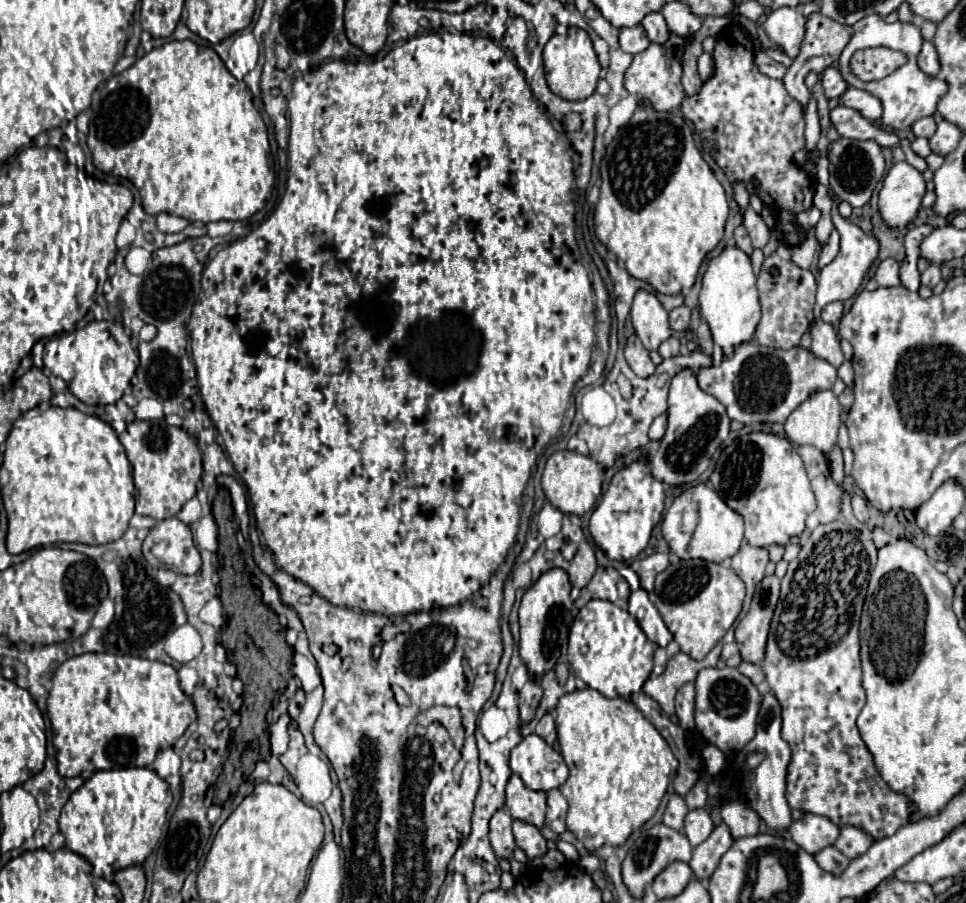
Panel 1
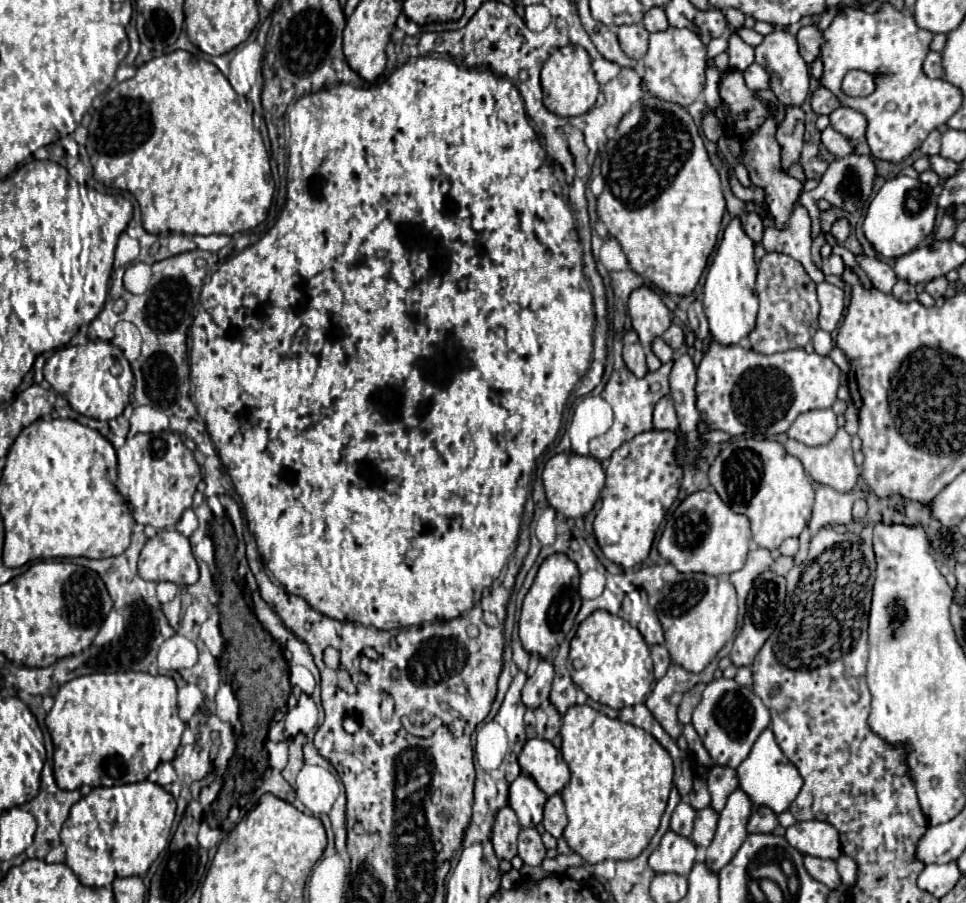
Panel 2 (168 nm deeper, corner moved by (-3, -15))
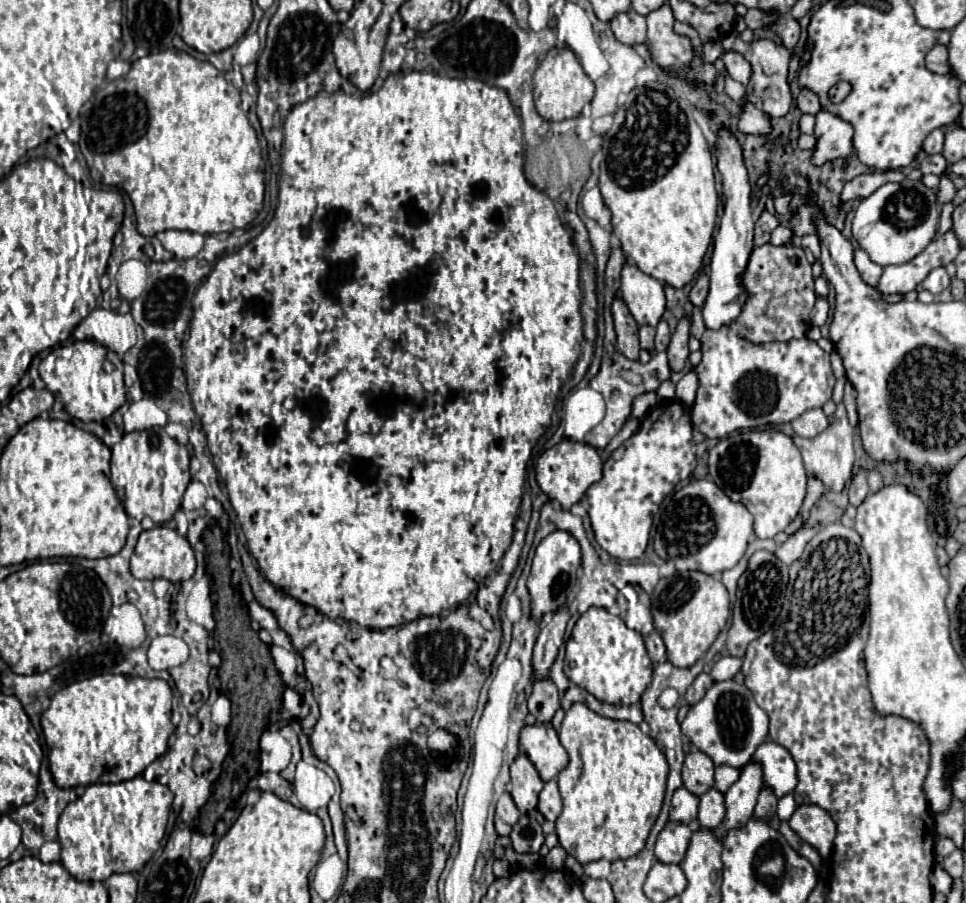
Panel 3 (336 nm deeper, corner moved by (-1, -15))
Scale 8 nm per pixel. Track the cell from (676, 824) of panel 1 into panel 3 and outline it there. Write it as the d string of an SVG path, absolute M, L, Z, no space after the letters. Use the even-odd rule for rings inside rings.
M680 787L674 797L672 797L672 807L670 807L670 819L676 823L692 825L698 817L698 797L690 795L684 787Z

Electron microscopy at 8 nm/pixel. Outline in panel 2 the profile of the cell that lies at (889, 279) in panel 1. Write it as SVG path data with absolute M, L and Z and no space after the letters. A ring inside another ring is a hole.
M856 255L856 263L860 265L860 269L868 275L868 279L872 281L872 285L876 289L880 289L882 293L890 293L896 279L896 273L892 269L890 263L878 259L878 257L866 257L866 255Z

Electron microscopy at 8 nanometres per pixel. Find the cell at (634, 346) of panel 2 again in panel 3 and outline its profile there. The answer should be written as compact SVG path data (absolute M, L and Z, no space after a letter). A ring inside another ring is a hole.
M616 299L612 305L612 315L614 315L614 327L618 335L618 349L624 357L638 361L640 353L640 343L638 343L638 325L634 317L630 315L628 307L624 305L622 299Z

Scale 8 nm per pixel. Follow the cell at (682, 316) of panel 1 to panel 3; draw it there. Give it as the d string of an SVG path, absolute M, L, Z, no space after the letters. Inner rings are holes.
M662 319L656 327L656 351L666 351L668 345L670 345L670 329L668 329L668 323Z

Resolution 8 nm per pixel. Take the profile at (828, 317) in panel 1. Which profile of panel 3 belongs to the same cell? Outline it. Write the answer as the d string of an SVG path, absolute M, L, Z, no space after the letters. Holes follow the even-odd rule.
M818 297L816 305L814 305L814 311L810 313L810 321L818 327L822 327L828 319L828 313L830 313L830 301L828 297Z

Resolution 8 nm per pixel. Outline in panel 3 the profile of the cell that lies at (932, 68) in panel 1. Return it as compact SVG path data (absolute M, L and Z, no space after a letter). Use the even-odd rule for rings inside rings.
M936 45L926 55L926 69L932 73L950 73L948 67L948 51L944 45Z

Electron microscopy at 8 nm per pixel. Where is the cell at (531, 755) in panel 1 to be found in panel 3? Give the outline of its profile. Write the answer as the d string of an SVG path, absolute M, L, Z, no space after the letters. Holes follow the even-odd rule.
M550 723L526 725L520 731L520 749L534 763L542 781L556 779L556 775L568 765L568 755Z

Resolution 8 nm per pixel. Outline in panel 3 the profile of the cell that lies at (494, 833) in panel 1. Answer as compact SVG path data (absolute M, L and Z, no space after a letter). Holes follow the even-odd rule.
M502 793L500 799L498 799L498 805L496 805L496 819L494 819L498 835L500 837L510 837L512 827L518 819L520 819L520 811L514 805L510 793Z

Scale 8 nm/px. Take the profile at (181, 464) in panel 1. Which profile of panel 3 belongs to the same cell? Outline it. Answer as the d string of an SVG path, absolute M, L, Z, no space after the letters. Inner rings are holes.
M162 427L126 433L122 441L112 447L110 479L130 517L138 521L150 517L156 525L168 523L180 509L184 491L192 481L188 447L168 437Z

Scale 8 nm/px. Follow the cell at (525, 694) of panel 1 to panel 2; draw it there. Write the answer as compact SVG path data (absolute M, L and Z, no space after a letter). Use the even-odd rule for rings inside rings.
M540 659L536 673L528 677L524 689L522 689L522 701L526 703L528 709L536 709L544 701L548 701L550 695L550 685L554 677L554 665L550 659Z

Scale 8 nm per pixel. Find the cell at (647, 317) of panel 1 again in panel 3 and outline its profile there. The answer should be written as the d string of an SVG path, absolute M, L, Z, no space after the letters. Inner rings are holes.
M626 263L622 269L620 295L638 325L658 325L666 309L666 299L662 285L654 277Z

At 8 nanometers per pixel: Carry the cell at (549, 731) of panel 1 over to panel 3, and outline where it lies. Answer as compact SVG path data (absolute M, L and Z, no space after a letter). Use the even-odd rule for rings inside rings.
M542 679L534 683L534 691L528 697L528 711L530 715L534 715L536 723L550 723L554 713L560 709L560 697L558 697L558 689L554 687L554 683L550 683L550 679Z

